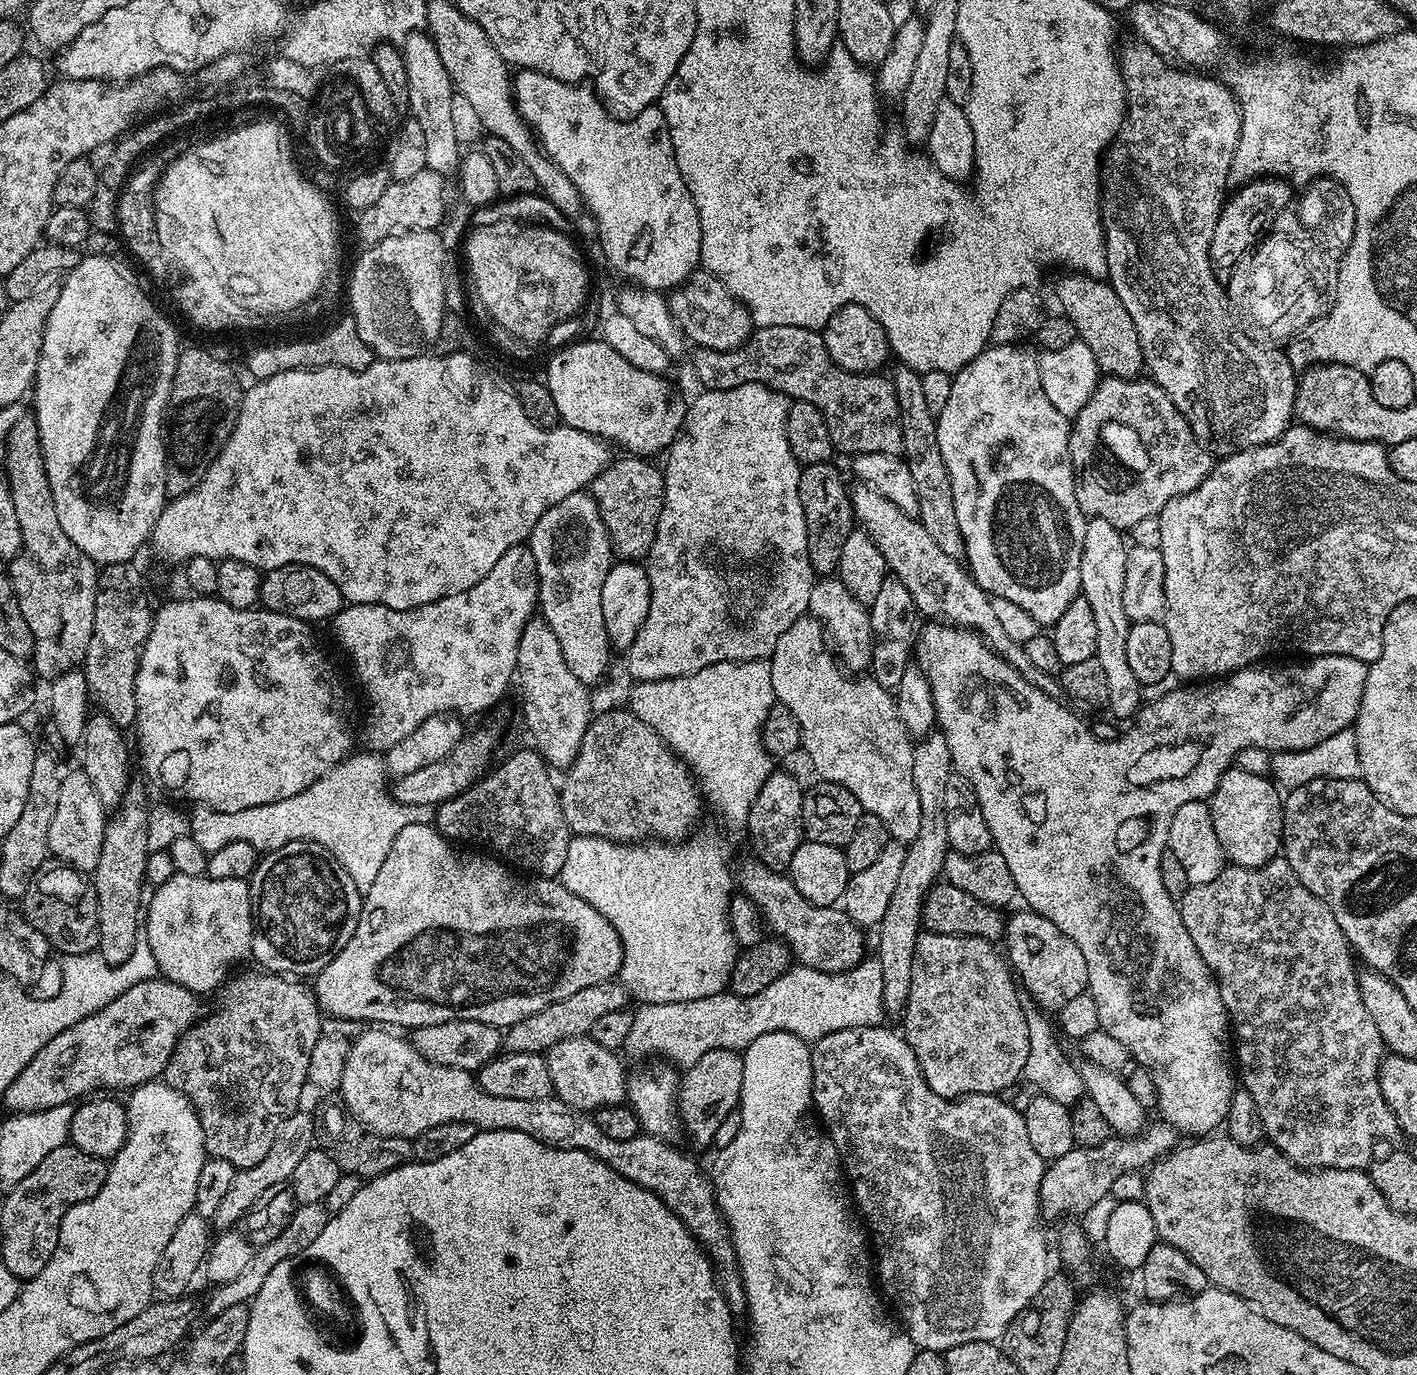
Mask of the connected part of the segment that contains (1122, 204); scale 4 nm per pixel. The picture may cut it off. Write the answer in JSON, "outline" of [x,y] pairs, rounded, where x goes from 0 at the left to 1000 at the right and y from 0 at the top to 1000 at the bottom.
{"outline":[[[804,31],[798,31],[793,36],[790,36],[789,38],[789,46],[793,57],[793,68],[796,73],[796,80],[790,97],[782,105],[782,109],[778,114],[776,161],[779,162],[779,181],[782,191],[781,204],[789,214],[789,217],[792,217],[792,223],[795,223],[795,228],[797,228],[797,232],[800,233],[800,240],[803,240],[803,249],[806,249],[806,257],[812,276],[816,277],[816,280],[824,287],[826,292],[829,292],[830,297],[838,304],[840,313],[856,332],[870,332],[878,326],[886,326],[888,323],[899,321],[910,311],[915,299],[916,279],[915,268],[912,268],[910,257],[905,252],[889,250],[880,245],[874,237],[871,237],[867,228],[866,209],[854,191],[854,173],[857,173],[857,164],[860,164],[861,153],[865,148],[865,140],[868,137],[867,129],[868,121],[871,115],[871,109],[875,103],[876,92],[875,78],[872,73],[872,69],[866,60],[860,61],[860,59],[855,58],[853,54],[828,48],[825,44],[821,44],[812,33]]]}

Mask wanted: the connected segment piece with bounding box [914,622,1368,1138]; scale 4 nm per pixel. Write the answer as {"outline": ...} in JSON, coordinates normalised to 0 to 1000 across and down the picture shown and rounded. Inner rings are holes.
{"outline":[[[655,452],[655,454],[649,457],[645,469],[645,480],[649,484],[649,487],[653,490],[653,493],[658,500],[659,505],[659,516],[661,517],[661,526],[663,532],[666,534],[668,542],[670,543],[670,548],[672,549],[672,557],[674,564],[682,566],[682,569],[685,569],[685,572],[687,572],[687,577],[690,577],[690,586],[693,586],[693,595],[696,595],[696,601],[699,601],[699,607],[700,607],[700,613],[702,619],[707,621],[707,624],[710,624],[710,630],[713,630],[713,636],[716,636],[716,641],[717,642],[717,647],[719,654],[723,655],[725,660],[729,663],[732,663],[735,668],[741,668],[741,671],[744,671],[744,673],[747,673],[747,676],[749,676],[749,679],[752,679],[752,682],[755,682],[755,685],[758,685],[758,688],[761,688],[761,691],[764,691],[764,697],[766,697],[766,705],[768,706],[768,721],[771,722],[772,729],[775,731],[775,740],[776,741],[777,748],[783,752],[783,755],[789,755],[789,758],[792,758],[792,761],[795,761],[797,769],[804,776],[810,777],[810,780],[814,784],[814,790],[816,791],[816,802],[817,804],[817,809],[821,814],[829,819],[831,824],[836,823],[838,828],[850,828],[855,823],[858,820],[863,818],[867,813],[867,808],[868,807],[868,799],[870,794],[873,793],[874,788],[869,786],[869,780],[871,783],[871,759],[868,756],[868,743],[867,740],[867,735],[862,729],[862,723],[861,718],[858,716],[858,711],[856,710],[855,705],[851,703],[851,700],[848,697],[848,694],[845,694],[845,688],[843,688],[843,682],[840,682],[840,676],[837,676],[837,673],[834,671],[834,665],[831,660],[831,655],[827,654],[826,650],[823,649],[820,643],[820,633],[819,628],[820,623],[824,615],[824,607],[826,607],[826,598],[829,595],[829,592],[831,592],[833,586],[837,586],[837,583],[843,583],[843,582],[852,583],[855,580],[855,575],[860,572],[860,569],[862,566],[862,563],[870,558],[872,549],[876,545],[879,545],[881,543],[888,543],[893,544],[896,548],[901,547],[915,547],[916,545],[922,545],[924,543],[930,543],[930,540],[933,540],[936,537],[939,537],[939,534],[944,534],[947,531],[954,529],[957,526],[957,521],[960,519],[961,513],[961,505],[964,502],[964,493],[965,492],[965,484],[962,483],[958,479],[950,479],[944,476],[939,476],[938,477],[927,477],[921,479],[920,483],[898,483],[900,481],[889,481],[886,484],[879,486],[874,486],[873,489],[870,489],[863,493],[856,494],[855,496],[844,496],[841,499],[831,499],[826,505],[823,505],[820,508],[808,511],[805,514],[803,520],[801,521],[800,528],[797,532],[794,532],[786,540],[775,540],[775,537],[772,537],[770,529],[766,526],[764,527],[755,516],[751,512],[747,512],[749,510],[745,506],[738,505],[735,502],[733,502],[730,498],[724,494],[714,483],[711,483],[704,475],[700,473],[697,465],[690,460],[686,459],[685,457],[676,457],[673,454],[667,454],[665,452]]]}

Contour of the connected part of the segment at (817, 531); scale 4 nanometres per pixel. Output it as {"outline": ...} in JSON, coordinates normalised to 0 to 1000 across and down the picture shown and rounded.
{"outline":[[[587,336],[567,338],[563,351],[563,362],[566,362],[566,374],[569,377],[569,400],[574,414],[579,417],[587,417],[592,414],[594,396],[603,386],[600,355],[596,353],[589,338]]]}

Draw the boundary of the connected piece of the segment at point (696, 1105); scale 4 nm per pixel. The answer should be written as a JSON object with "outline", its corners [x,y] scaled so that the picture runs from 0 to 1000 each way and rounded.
{"outline":[[[512,762],[501,764],[501,767],[495,767],[493,772],[482,777],[478,785],[477,807],[482,823],[483,820],[488,825],[488,829],[493,834],[499,836],[507,822],[507,818],[510,817],[510,813],[512,813],[512,810],[520,808],[524,780],[524,767]]]}

